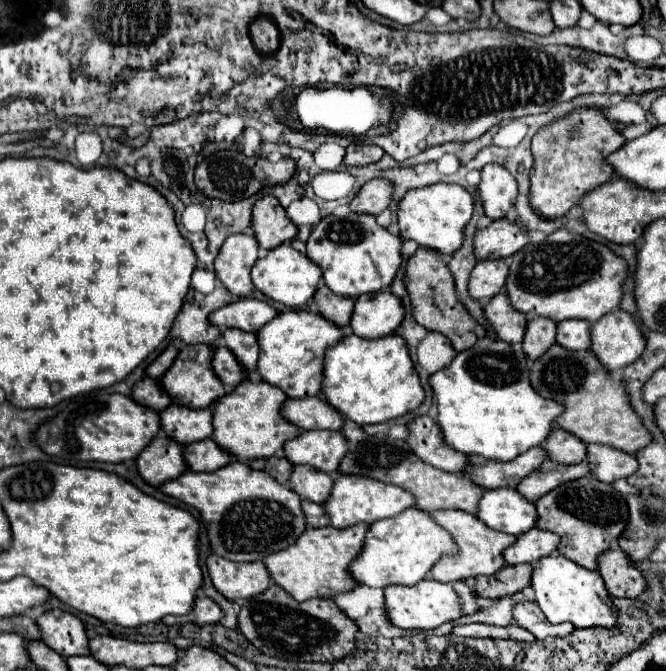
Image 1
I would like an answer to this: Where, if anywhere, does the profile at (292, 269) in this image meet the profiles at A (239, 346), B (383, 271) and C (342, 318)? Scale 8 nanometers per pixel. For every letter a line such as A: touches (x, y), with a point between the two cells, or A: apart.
A: apart
B: touches (316, 265)
C: touches (316, 288)

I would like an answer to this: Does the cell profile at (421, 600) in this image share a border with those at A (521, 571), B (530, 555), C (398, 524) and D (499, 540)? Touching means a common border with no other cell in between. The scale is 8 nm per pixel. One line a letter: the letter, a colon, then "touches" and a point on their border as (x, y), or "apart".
A: touches (472, 591)
B: apart
C: touches (406, 585)
D: touches (447, 581)

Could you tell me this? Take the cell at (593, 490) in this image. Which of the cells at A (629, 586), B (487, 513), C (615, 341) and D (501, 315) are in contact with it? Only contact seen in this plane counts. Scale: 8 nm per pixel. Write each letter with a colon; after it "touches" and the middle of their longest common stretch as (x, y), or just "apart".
A: touches (602, 554)
B: touches (537, 514)
C: apart
D: apart

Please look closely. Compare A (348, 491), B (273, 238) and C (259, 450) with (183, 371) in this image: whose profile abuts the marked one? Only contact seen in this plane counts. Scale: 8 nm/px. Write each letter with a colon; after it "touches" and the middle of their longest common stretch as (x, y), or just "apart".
A: apart
B: apart
C: touches (218, 399)

